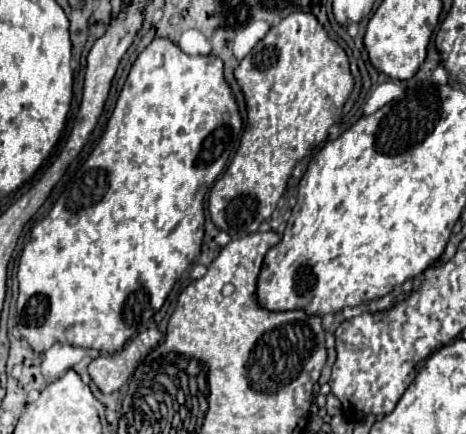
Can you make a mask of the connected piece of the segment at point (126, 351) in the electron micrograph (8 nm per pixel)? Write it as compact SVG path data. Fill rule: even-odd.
M149 328L140 333L138 336L126 344L120 352L116 354L102 354L96 360L90 362L88 372L92 382L100 388L102 394L112 394L122 388L122 384L134 374L138 360L148 354L150 348L158 345L160 332L157 328Z

